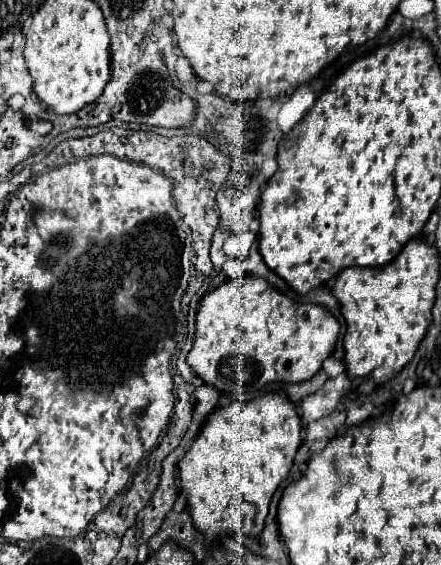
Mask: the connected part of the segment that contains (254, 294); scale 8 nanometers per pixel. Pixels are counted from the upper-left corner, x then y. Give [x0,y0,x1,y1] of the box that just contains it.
[187,275,339,395]

